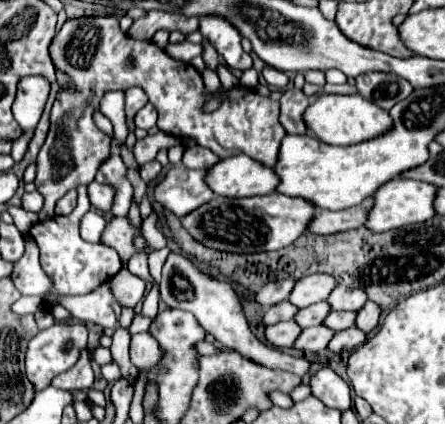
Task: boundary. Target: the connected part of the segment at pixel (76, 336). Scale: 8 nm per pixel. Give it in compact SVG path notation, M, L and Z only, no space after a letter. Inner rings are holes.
M73 321L73 323L55 323L53 327L39 331L31 341L29 341L29 349L27 349L27 375L35 385L35 391L45 389L51 379L67 369L71 369L77 359L79 359L79 351L87 347L87 327ZM67 343L71 343L71 349L67 349Z

